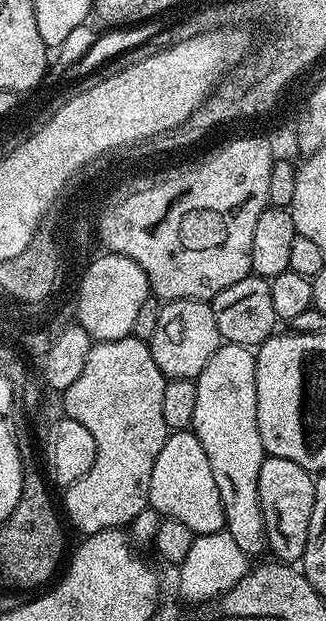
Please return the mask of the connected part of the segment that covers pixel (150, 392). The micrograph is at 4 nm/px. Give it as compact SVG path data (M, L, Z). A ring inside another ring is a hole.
M129 337L105 343L93 342L78 381L74 381L74 385L62 392L63 414L78 421L78 425L85 429L90 429L96 442L96 463L90 473L62 491L63 514L69 524L72 522L81 531L81 536L127 528L132 519L138 517L138 513L149 510L150 473L154 473L154 461L158 461L158 453L162 453L162 445L166 445L170 434L166 421L162 418L162 389L165 382L164 374L154 362L151 346L143 339Z

